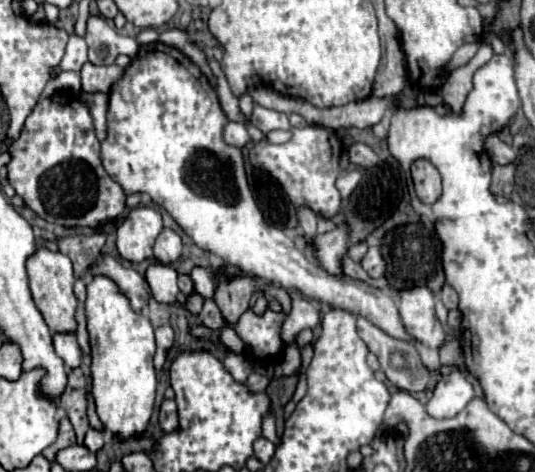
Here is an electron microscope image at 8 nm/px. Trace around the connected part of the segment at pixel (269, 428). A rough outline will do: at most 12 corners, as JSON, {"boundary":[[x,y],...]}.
{"boundary":[[265,415],[263,435],[275,445],[279,437],[275,435],[275,417]]}

